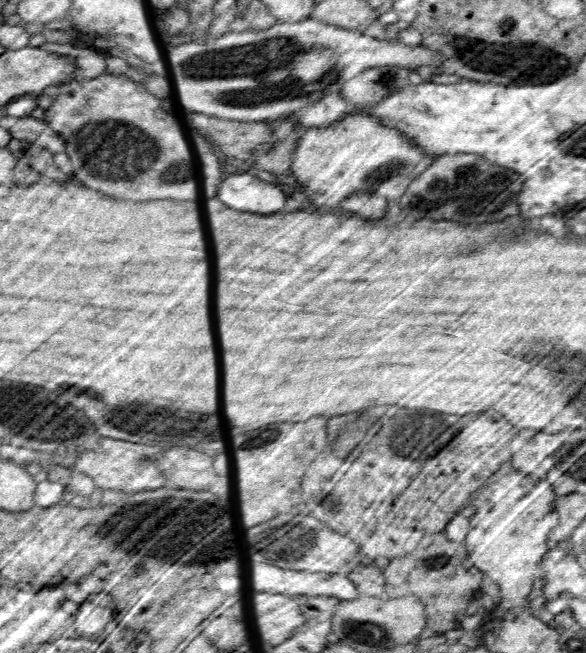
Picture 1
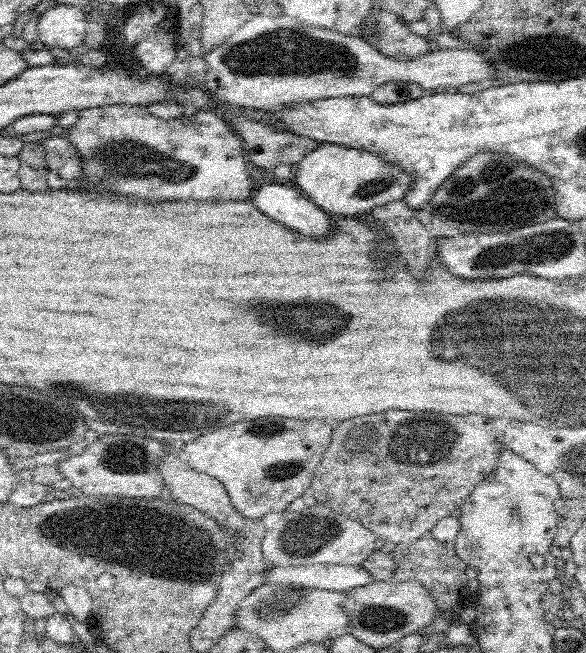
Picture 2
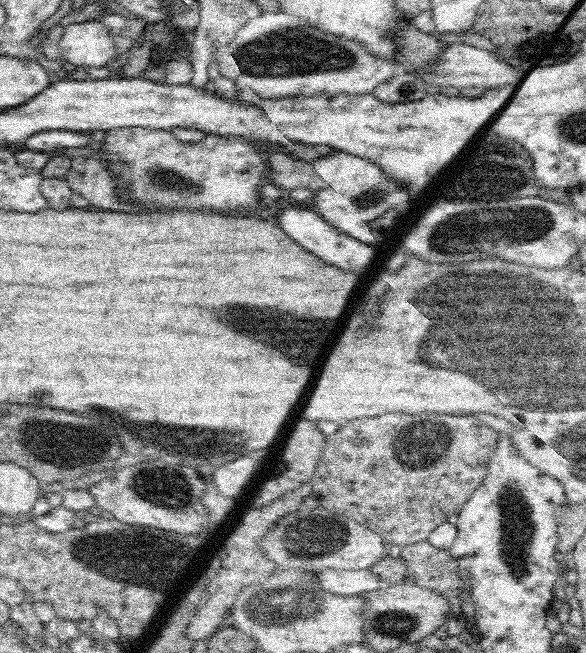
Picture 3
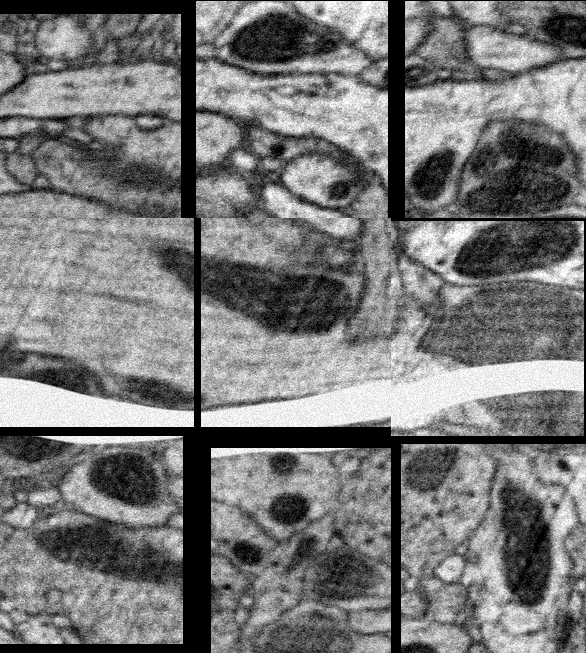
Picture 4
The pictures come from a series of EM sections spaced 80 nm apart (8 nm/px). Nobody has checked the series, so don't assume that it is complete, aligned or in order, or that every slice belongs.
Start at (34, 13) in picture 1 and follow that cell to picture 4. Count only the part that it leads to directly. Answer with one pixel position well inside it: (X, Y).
(60, 38)

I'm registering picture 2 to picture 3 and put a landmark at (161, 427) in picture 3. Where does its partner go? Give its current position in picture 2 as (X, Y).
(130, 402)

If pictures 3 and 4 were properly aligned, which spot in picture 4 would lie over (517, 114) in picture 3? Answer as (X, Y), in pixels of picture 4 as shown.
(549, 106)

